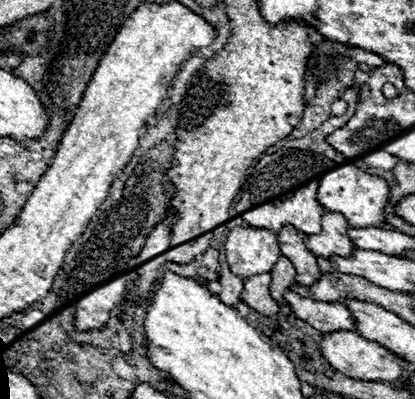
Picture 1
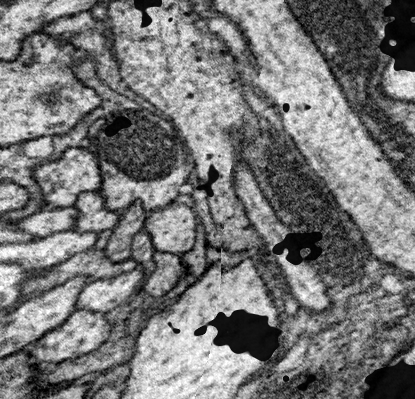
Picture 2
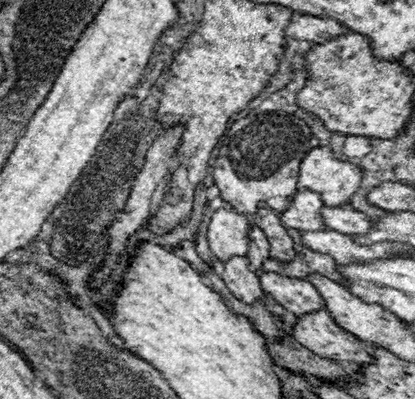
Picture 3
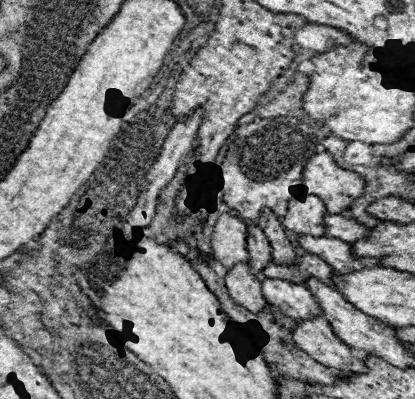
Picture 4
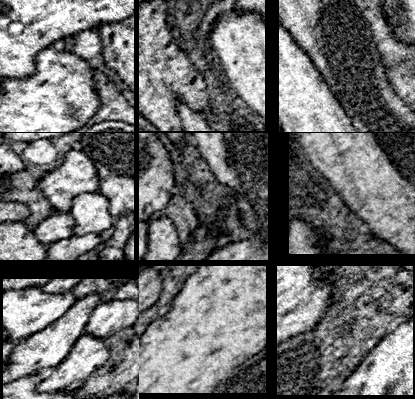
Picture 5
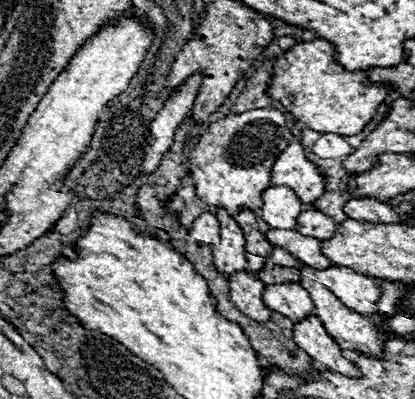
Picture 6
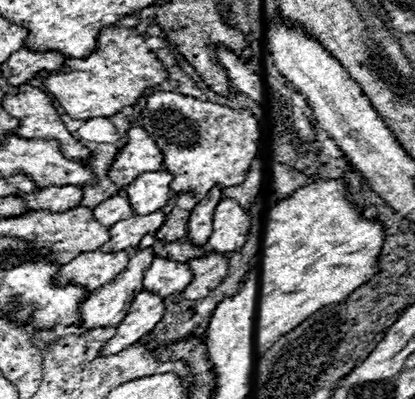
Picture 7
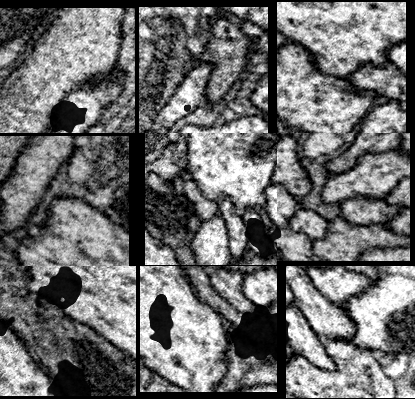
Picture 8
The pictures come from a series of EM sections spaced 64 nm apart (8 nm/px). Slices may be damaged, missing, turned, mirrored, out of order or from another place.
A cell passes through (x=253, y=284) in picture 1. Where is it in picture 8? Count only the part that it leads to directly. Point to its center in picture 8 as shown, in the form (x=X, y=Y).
(x=230, y=284)

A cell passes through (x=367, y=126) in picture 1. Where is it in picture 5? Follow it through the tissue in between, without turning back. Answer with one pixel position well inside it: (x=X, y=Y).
(x=58, y=100)

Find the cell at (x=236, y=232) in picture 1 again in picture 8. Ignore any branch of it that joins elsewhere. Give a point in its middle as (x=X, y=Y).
(x=211, y=246)

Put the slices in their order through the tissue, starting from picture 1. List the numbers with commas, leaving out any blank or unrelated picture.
1, 2, 3, 4, 5, 6, 7, 8

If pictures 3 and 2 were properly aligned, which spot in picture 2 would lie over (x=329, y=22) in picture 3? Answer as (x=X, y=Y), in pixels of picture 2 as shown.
(x=71, y=21)

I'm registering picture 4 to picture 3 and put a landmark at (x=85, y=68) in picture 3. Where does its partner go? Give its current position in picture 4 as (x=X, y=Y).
(x=99, y=69)

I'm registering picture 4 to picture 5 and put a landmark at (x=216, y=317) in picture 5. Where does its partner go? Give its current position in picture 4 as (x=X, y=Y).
(x=165, y=314)

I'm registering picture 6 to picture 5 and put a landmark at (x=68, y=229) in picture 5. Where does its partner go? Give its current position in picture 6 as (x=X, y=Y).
(x=309, y=224)

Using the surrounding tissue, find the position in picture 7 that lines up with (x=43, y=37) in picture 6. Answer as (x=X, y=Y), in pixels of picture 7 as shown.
(x=351, y=18)

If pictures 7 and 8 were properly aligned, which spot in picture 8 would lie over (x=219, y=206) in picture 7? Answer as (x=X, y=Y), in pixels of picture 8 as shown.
(x=228, y=223)

